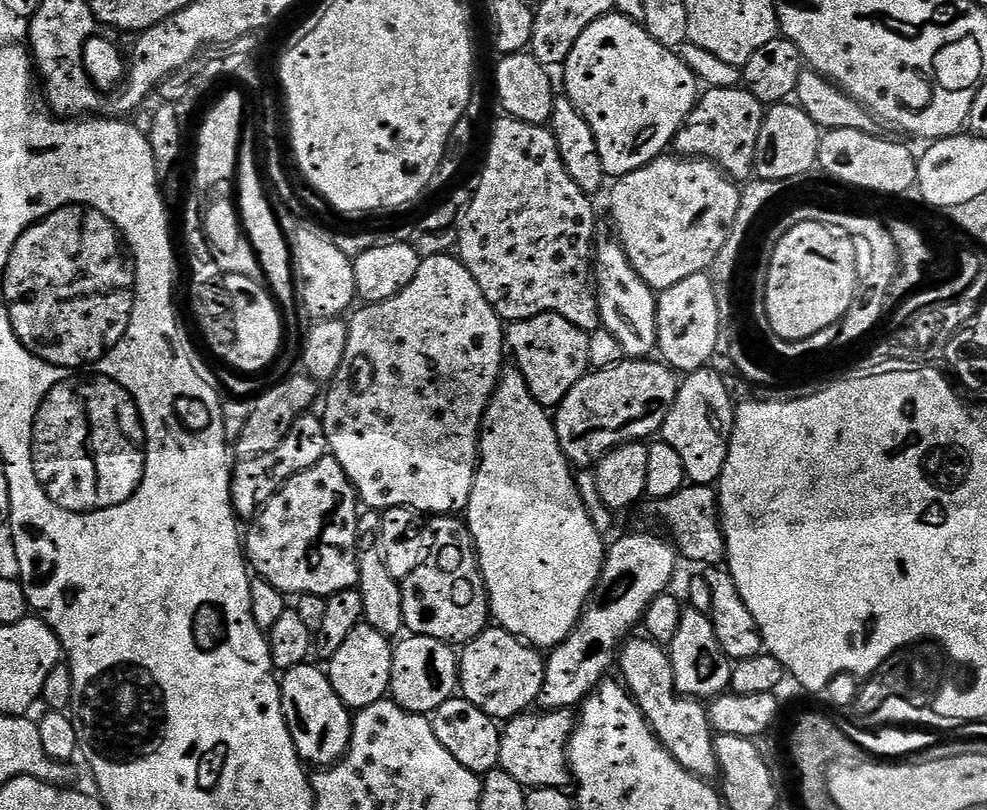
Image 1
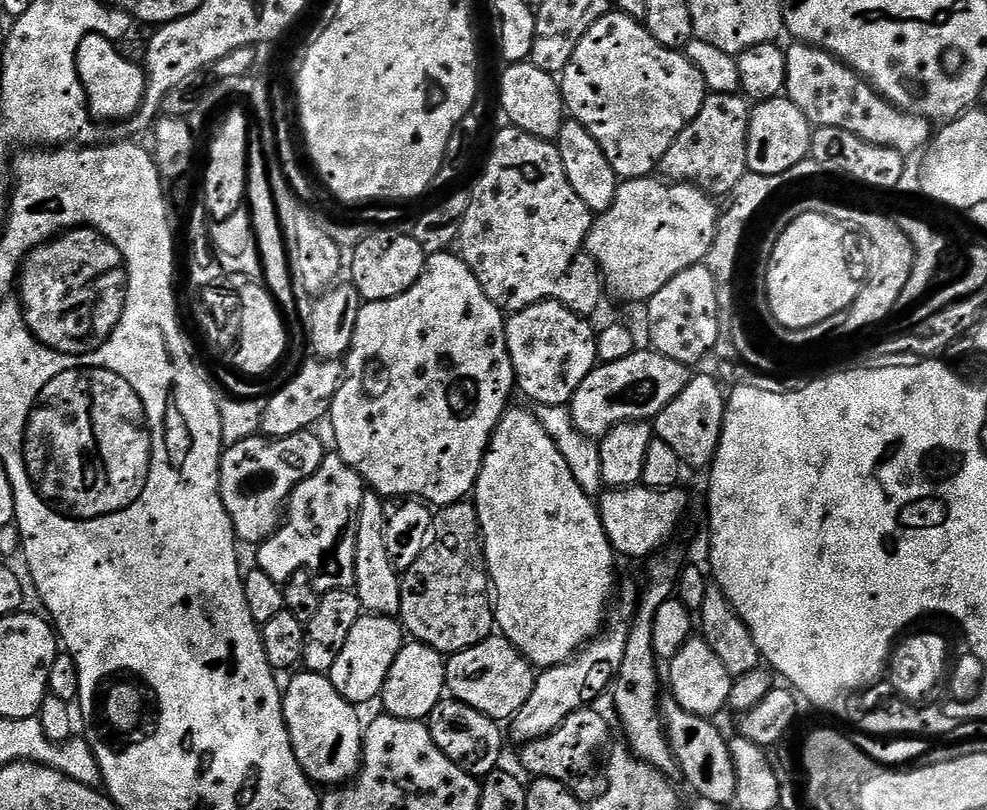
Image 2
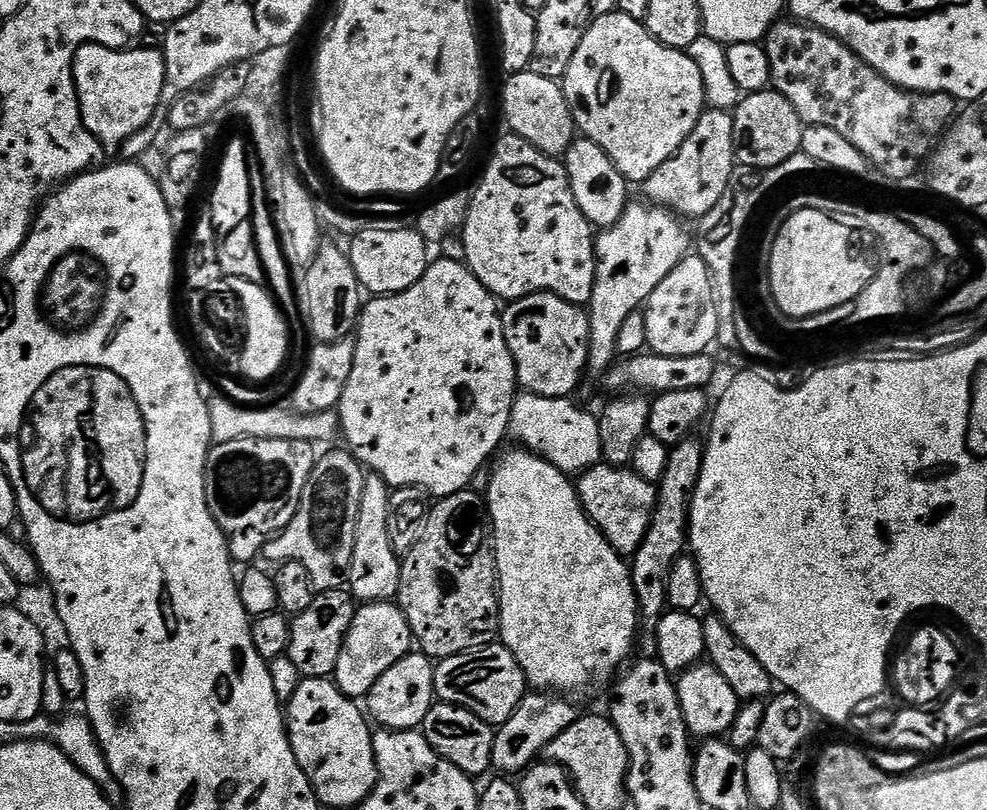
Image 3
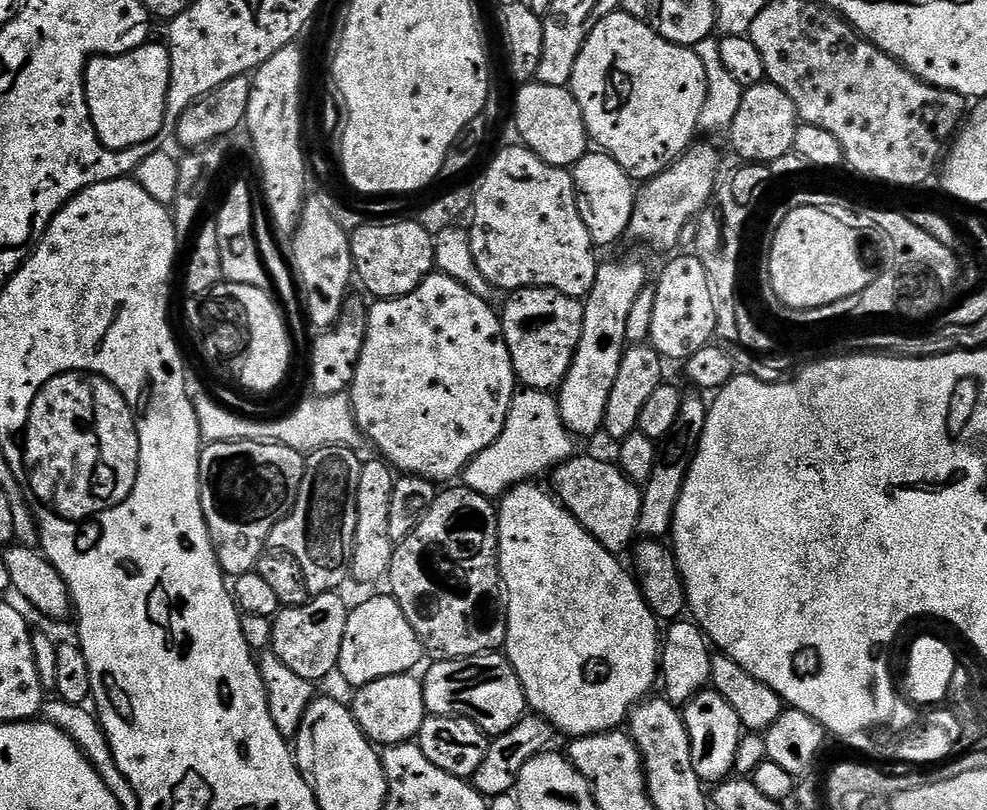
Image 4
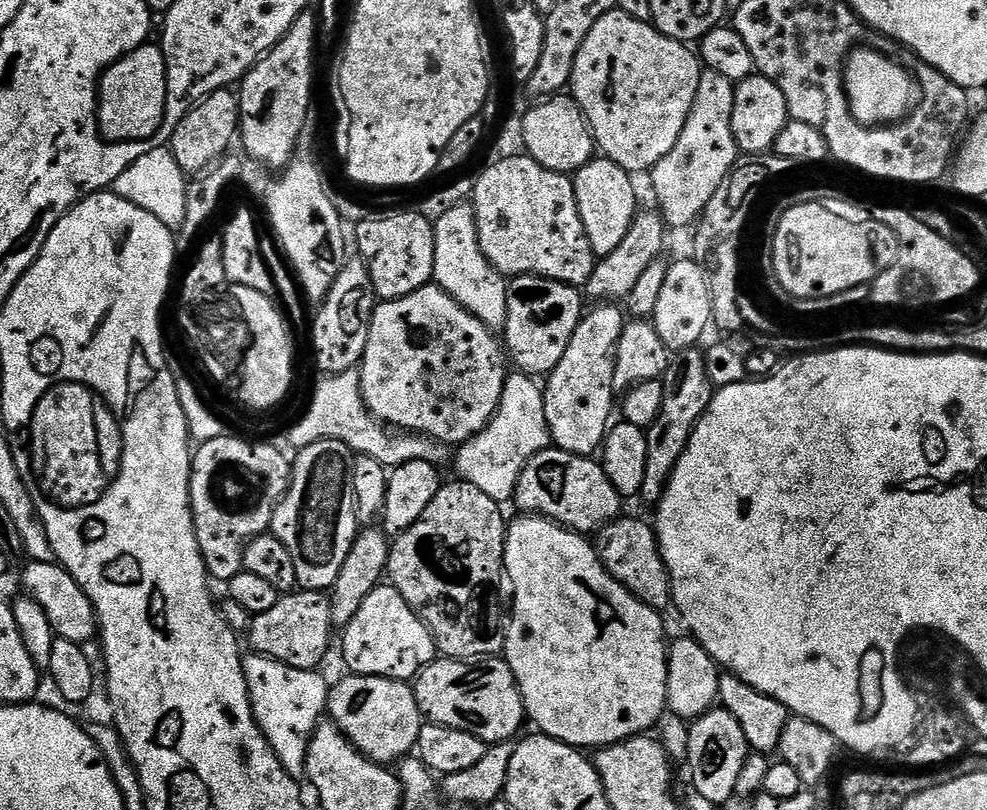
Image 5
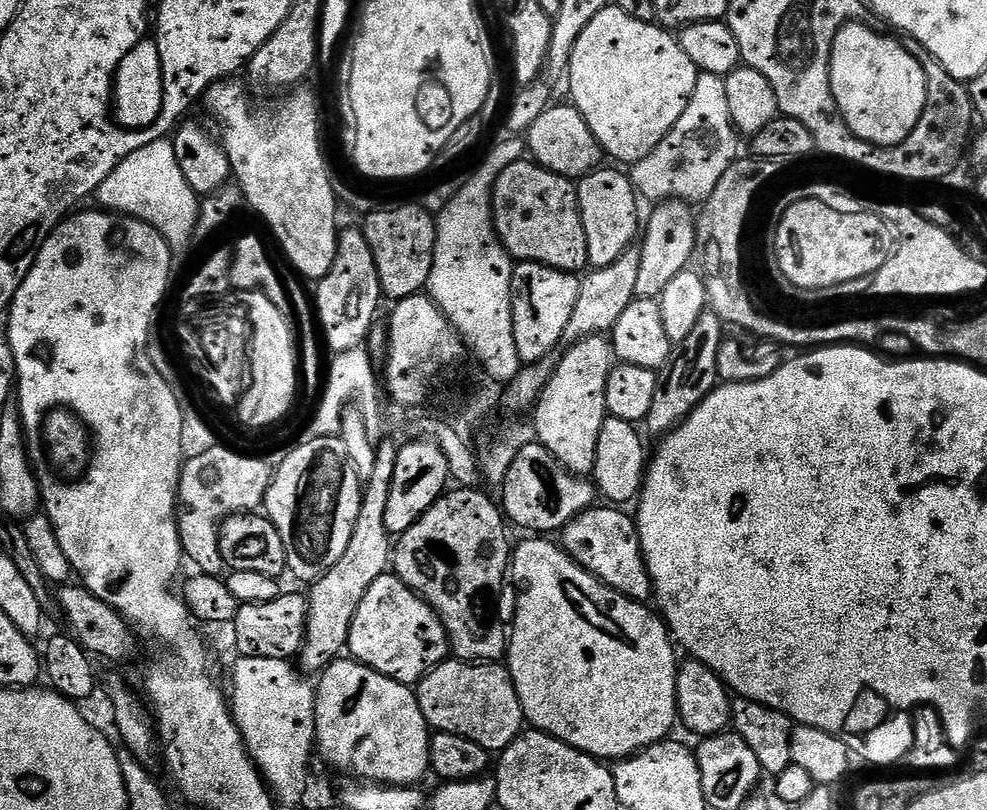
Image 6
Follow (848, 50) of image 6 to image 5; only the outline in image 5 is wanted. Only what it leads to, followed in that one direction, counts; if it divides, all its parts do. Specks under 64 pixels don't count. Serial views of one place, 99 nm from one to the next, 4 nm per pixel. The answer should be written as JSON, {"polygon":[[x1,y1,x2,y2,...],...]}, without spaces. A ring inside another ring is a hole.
{"polygon":[[864,27,865,37,859,38,856,47,848,54,844,66,844,89,848,95,848,105,855,120,868,127,887,126,904,122,914,112,914,84,911,75,906,74,902,65,884,52,882,43,871,29]]}

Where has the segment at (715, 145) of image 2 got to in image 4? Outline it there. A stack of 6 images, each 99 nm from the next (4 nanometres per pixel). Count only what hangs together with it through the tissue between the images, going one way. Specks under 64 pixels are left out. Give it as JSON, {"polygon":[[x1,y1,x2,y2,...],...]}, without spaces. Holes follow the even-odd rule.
{"polygon":[[693,143,668,169,637,187,634,214,627,231,629,237,633,236,660,252,671,253,671,248,679,242,684,227,693,219,692,224,709,207,712,191,715,193,718,188,716,175,720,172,720,156,710,145,700,143]]}

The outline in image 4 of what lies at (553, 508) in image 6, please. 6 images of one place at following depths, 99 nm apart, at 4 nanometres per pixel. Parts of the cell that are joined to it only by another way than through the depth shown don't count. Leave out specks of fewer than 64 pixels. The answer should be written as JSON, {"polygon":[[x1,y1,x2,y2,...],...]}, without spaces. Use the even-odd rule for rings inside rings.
{"polygon":[[576,454,571,459,559,463,551,469,552,484,550,483,550,491,557,500,560,501,567,512,580,523,593,538,604,547,607,552,613,554,624,554,633,545,637,539,638,533,638,514,642,506,642,498,640,497,641,485,635,484,624,471,615,463,607,464,604,460,599,460,596,456,581,456]]}

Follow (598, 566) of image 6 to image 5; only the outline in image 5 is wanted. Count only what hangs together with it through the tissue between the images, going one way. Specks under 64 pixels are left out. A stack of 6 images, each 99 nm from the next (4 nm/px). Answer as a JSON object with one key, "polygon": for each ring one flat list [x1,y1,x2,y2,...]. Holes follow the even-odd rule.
{"polygon":[[627,516,600,529,594,540,596,550,606,570,619,584,626,586,626,590,633,592,646,606,664,610,674,597,674,576,670,568,668,572,670,564,662,551,662,540,660,544,657,529,649,521,648,525,644,520]]}

